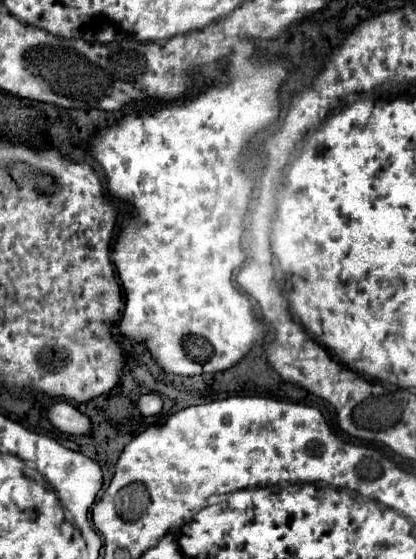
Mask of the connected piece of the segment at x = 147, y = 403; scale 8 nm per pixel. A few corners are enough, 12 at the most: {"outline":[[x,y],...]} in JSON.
{"outline":[[159,394],[139,398],[143,416],[155,416],[163,408]]}

